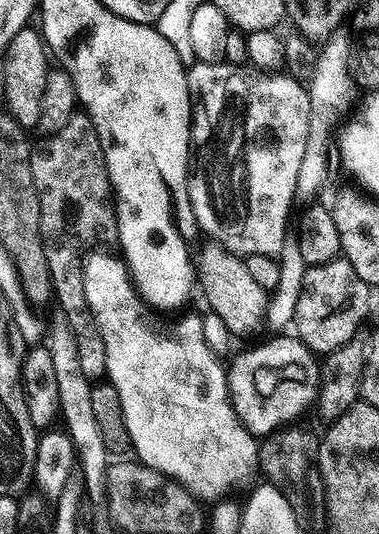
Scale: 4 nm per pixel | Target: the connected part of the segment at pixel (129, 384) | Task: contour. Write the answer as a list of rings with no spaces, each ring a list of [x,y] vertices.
[[[95,248],[84,257],[83,260],[83,287],[85,288],[85,300],[87,308],[91,312],[91,320],[95,323],[95,329],[99,331],[101,340],[105,344],[105,356],[107,357],[106,377],[109,379],[111,386],[117,388],[117,396],[121,400],[121,412],[123,413],[123,423],[129,432],[131,441],[131,450],[134,457],[142,462],[144,466],[153,468],[161,472],[166,478],[173,478],[180,482],[186,490],[191,491],[196,498],[208,500],[215,498],[218,494],[229,489],[234,482],[239,482],[247,473],[250,472],[251,466],[257,462],[257,438],[256,435],[250,434],[241,424],[241,420],[235,415],[235,409],[231,406],[231,393],[227,390],[227,371],[224,363],[217,355],[210,350],[209,345],[202,336],[202,317],[197,313],[187,314],[184,318],[179,318],[176,322],[162,322],[158,318],[156,311],[143,301],[138,290],[135,289],[135,283],[131,280],[131,271],[127,269],[127,264],[118,253],[110,254],[107,248]]]

